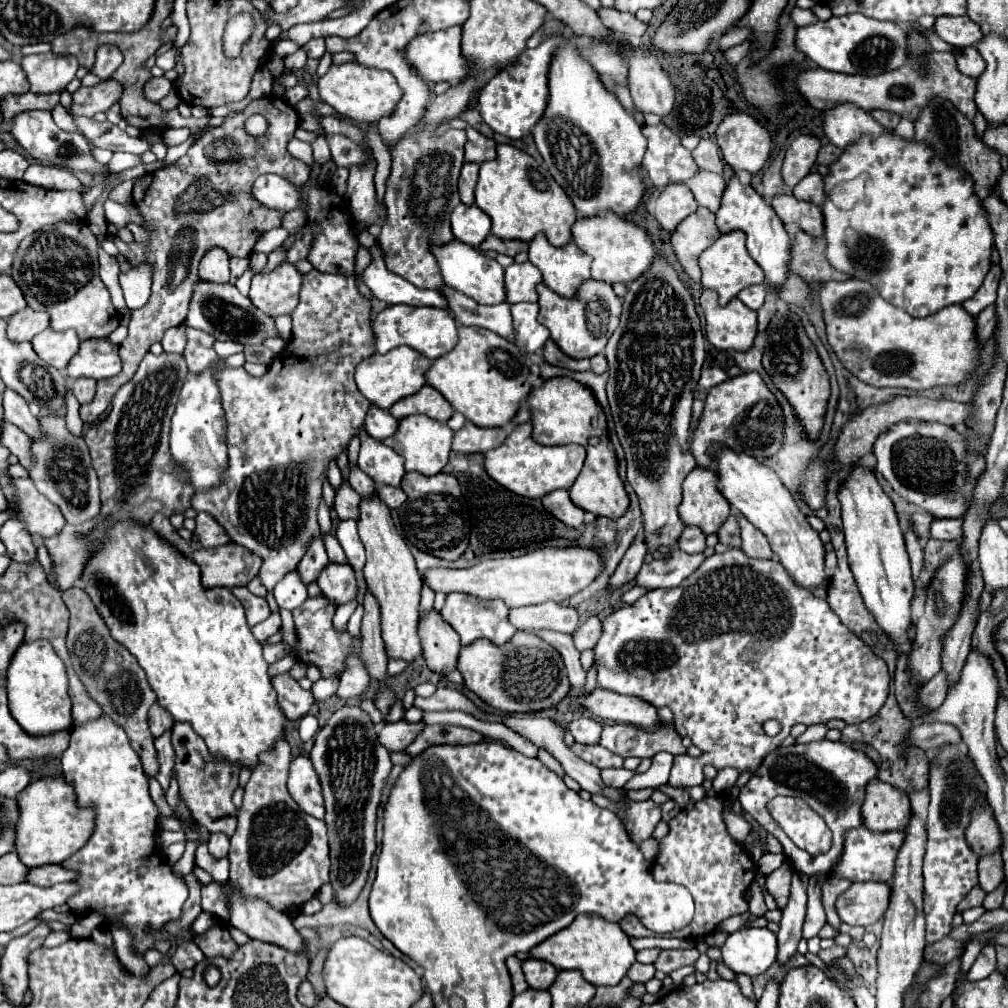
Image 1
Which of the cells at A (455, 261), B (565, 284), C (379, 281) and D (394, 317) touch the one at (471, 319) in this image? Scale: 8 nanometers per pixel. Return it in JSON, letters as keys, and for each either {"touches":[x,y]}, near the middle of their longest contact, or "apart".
{"A":{"touches":[473,299]},"B":"apart","C":{"touches":[445,299]},"D":{"touches":[454,318]}}

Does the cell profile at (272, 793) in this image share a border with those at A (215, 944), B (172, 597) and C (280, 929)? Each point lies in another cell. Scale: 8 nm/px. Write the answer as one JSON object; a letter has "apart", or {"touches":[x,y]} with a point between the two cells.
{"A":{"touches":[223,923]},"B":{"touches":[267,751]},"C":{"touches":[251,899]}}

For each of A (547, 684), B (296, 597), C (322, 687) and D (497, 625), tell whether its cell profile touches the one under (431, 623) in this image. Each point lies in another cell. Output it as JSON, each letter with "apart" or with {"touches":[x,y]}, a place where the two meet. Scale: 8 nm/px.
{"A":{"touches":[457,657]},"B":"apart","C":"apart","D":{"touches":[451,627]}}

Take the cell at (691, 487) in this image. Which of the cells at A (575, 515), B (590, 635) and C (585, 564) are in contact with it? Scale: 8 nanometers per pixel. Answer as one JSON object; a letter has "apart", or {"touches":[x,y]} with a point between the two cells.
{"A":"apart","B":"apart","C":"apart"}

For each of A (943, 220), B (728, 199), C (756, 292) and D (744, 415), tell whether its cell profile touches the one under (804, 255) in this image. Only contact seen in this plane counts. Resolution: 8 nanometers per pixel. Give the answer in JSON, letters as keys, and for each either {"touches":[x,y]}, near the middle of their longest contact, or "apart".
{"A":{"touches":[831,263]},"B":{"touches":[791,260]},"C":"apart","D":"apart"}

